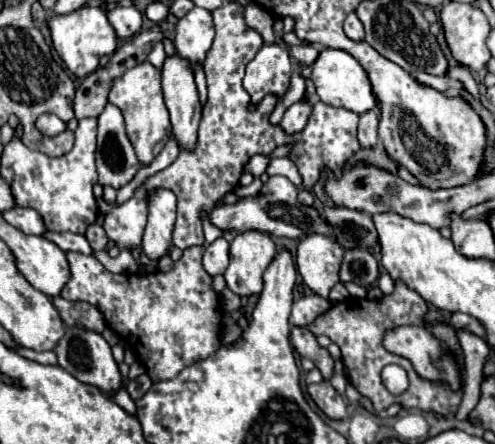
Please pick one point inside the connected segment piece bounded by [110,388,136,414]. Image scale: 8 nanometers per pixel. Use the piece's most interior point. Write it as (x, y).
(121, 397)

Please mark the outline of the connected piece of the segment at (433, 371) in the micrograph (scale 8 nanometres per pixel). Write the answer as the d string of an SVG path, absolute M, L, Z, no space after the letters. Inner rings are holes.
M406 324L406 326L398 326L398 328L392 328L384 334L382 338L382 344L388 352L396 354L396 356L402 356L406 360L410 360L412 368L418 372L418 376L422 376L424 380L432 380L432 382L438 382L438 384L448 384L450 390L462 390L462 380L460 380L460 368L454 364L454 362L448 362L444 360L444 350L442 350L442 342L430 332L430 328L426 326L412 326L412 324Z

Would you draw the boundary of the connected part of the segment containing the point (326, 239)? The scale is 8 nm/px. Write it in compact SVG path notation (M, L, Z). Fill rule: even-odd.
M310 234L306 236L296 250L296 270L300 272L304 284L316 292L318 296L328 298L328 292L334 284L338 284L340 276L340 264L342 264L342 256L344 256L344 248L340 248L340 244L336 244L336 236L322 236L322 234Z

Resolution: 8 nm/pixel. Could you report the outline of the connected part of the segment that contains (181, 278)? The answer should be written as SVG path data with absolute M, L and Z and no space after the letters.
M202 246L186 248L170 272L112 274L94 256L66 252L70 280L60 296L96 306L104 314L108 328L138 354L152 382L172 380L186 366L208 358L222 346L220 296L212 288L212 276L202 268L202 254Z

